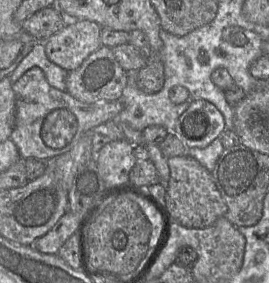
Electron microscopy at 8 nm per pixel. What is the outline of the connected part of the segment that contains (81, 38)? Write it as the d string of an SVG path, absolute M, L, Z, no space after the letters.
M67 19L60 31L44 41L46 55L61 68L73 71L102 46L101 34L102 27L94 21Z

